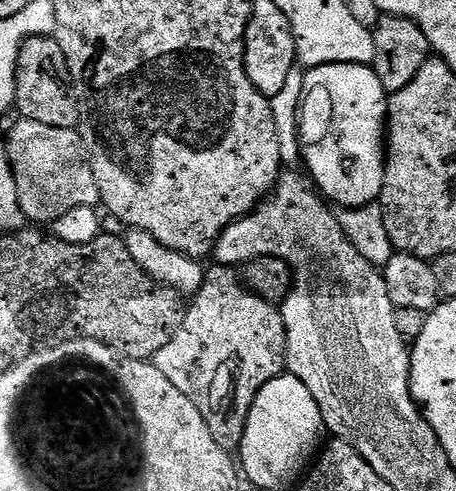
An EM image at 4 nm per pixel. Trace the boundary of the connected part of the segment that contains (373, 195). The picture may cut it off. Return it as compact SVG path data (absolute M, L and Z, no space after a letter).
M332 63L308 68L301 94L299 138L304 170L330 204L338 203L344 209L367 207L380 200L387 150L387 92L372 66Z

